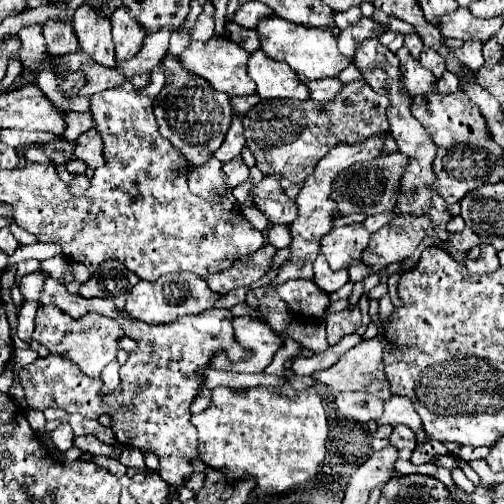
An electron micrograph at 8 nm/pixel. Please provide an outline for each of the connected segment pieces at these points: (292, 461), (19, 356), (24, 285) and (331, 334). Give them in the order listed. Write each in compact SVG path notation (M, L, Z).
M290 382L278 388L228 388L212 390L210 408L192 416L198 428L198 454L210 468L228 476L230 482L244 476L256 478L256 490L262 496L302 488L312 482L326 456L328 418L320 394L314 388L298 392Z
M15 348L13 353L13 361L15 361L14 367L12 369L13 372L15 372L17 369L23 368L24 366L34 362L39 358L38 353L30 348Z
M42 270L24 276L24 278L20 280L20 292L24 294L24 298L26 298L26 300L38 300L38 298L40 298L42 284L44 284L46 278L48 278L48 274L44 274Z
M350 306L344 312L336 312L328 316L328 344L334 346L338 340L342 340L342 336L356 332L362 326L362 316L358 306Z

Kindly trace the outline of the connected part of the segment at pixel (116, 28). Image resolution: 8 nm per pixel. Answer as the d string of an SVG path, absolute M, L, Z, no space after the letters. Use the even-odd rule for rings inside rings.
M122 6L114 10L112 18L112 36L114 36L114 48L116 48L116 60L128 60L132 58L144 40L142 26L128 16L128 8Z

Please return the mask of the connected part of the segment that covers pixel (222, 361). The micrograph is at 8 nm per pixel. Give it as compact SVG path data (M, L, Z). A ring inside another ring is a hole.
M238 316L232 320L234 338L240 346L252 352L250 358L232 362L224 352L216 352L210 362L210 368L218 370L234 370L234 372L262 372L274 358L276 350L282 346L282 338L278 338L262 320L252 316Z

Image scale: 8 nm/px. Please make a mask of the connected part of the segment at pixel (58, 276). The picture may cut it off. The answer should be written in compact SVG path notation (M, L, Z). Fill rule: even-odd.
M57 255L53 258L46 259L42 261L42 264L40 264L40 268L48 272L50 276L60 283L63 282L63 271L65 268L68 267L68 260L64 255Z

